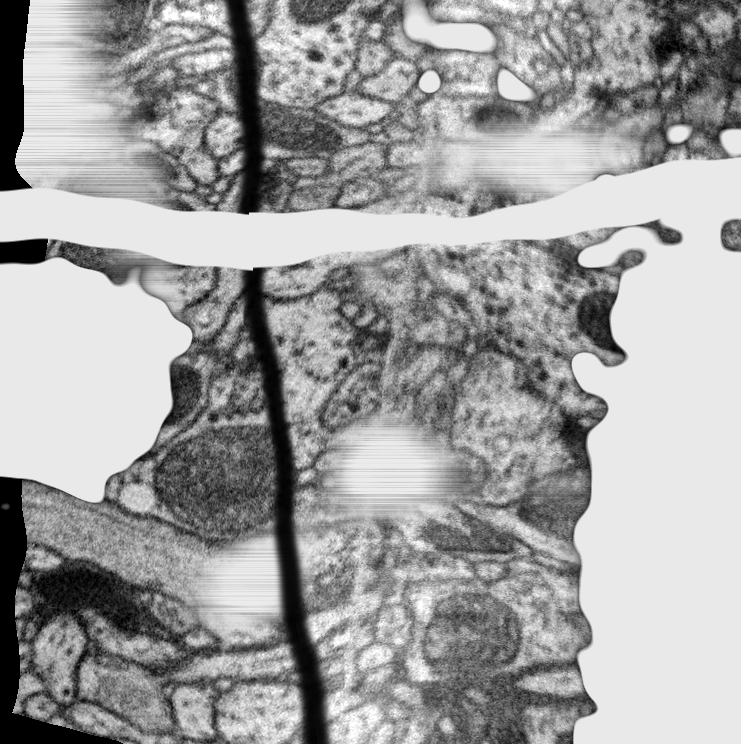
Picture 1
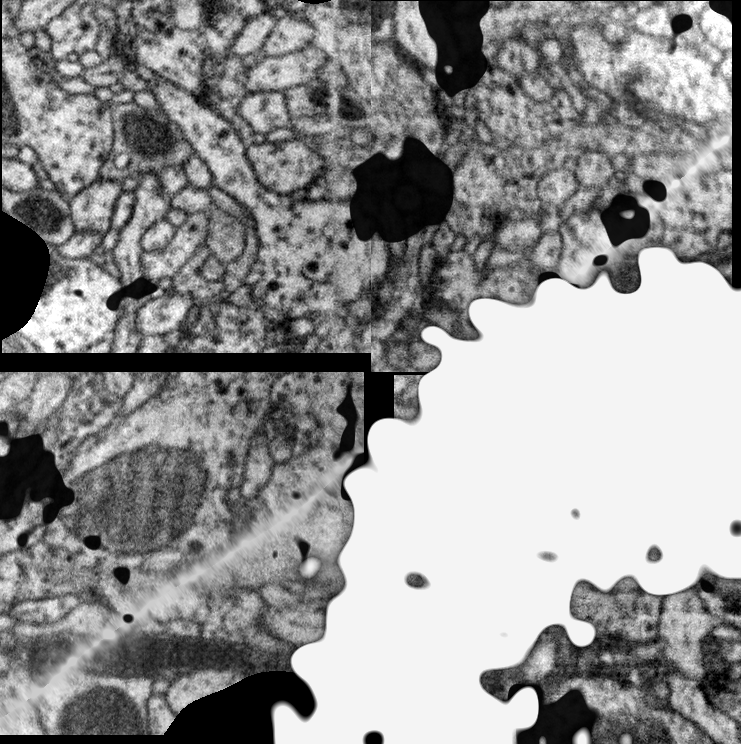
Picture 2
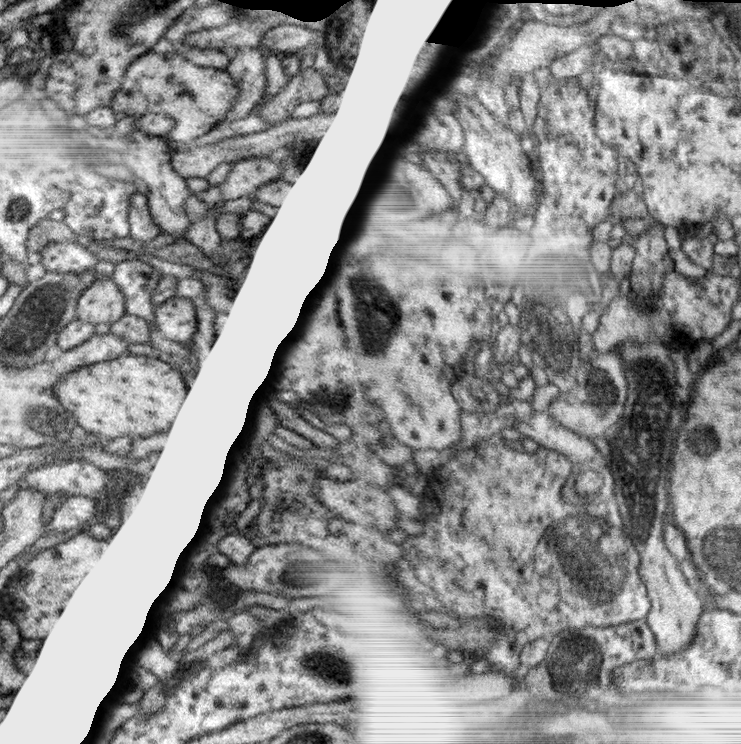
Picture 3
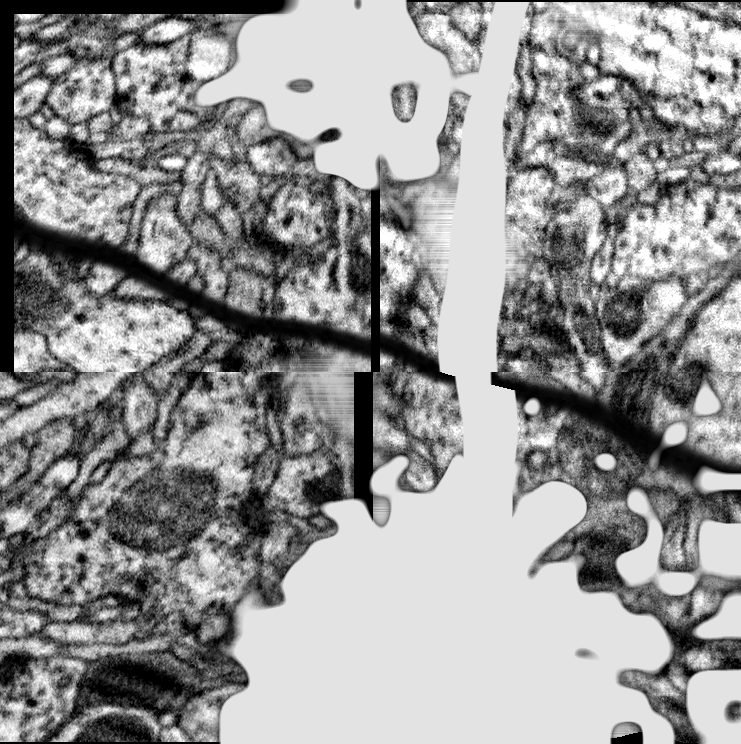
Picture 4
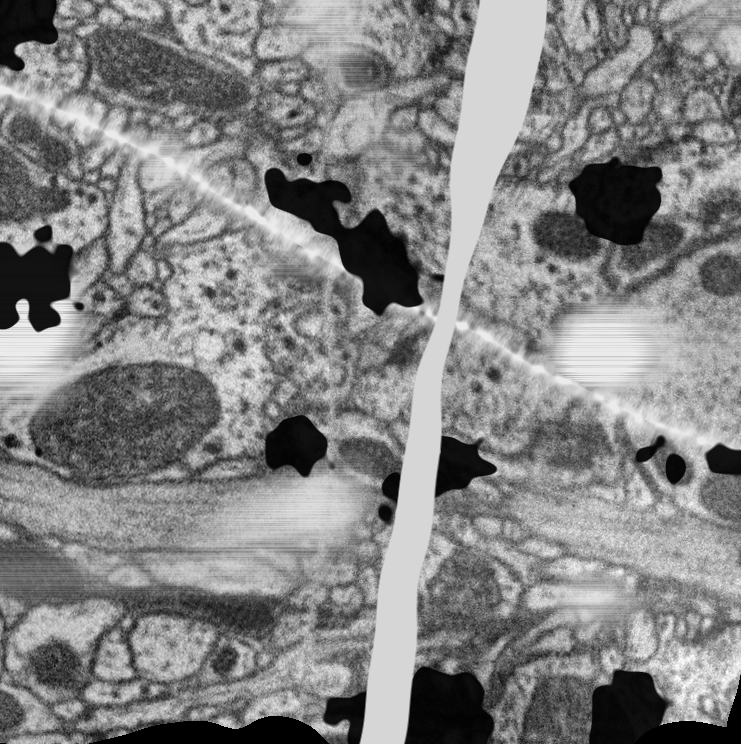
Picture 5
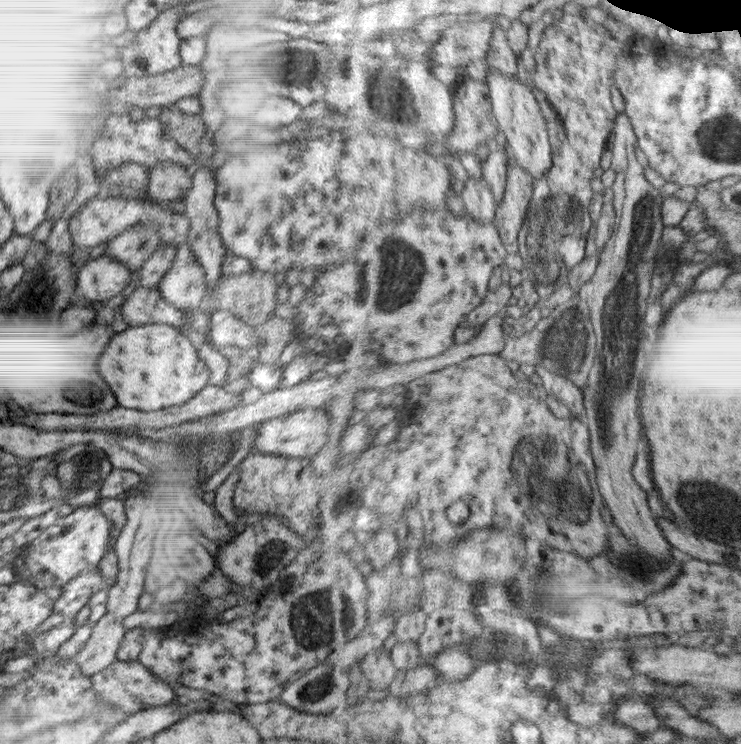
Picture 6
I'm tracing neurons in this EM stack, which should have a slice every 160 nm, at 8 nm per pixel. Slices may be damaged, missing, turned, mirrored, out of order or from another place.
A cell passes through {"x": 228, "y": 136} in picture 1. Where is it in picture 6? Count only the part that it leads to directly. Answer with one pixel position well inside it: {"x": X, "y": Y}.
{"x": 100, "y": 280}

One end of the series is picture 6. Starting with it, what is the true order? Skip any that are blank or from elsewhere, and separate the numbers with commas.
6, 3, 4, 2, 5, 1

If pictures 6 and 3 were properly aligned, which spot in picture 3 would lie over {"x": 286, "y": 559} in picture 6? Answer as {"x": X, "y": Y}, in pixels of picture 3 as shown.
{"x": 302, "y": 597}

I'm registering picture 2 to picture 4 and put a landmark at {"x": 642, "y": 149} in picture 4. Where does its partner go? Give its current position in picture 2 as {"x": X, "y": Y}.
{"x": 598, "y": 165}

